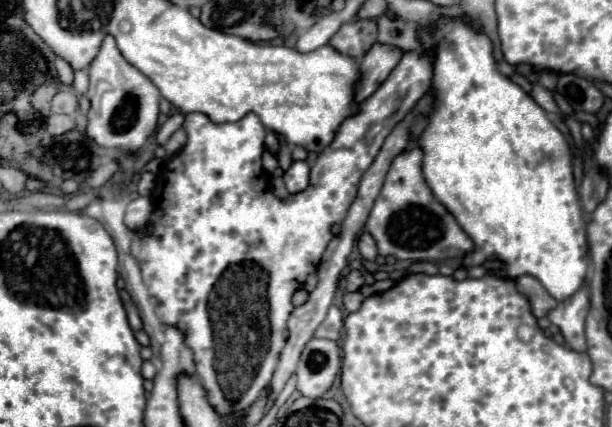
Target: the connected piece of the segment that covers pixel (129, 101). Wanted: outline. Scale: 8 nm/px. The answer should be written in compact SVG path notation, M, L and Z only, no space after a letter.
M106 36L102 40L96 58L88 66L88 76L88 98L92 102L88 112L88 136L104 148L126 148L130 152L138 152L156 128L160 102L158 88L138 68L124 60L114 36Z

